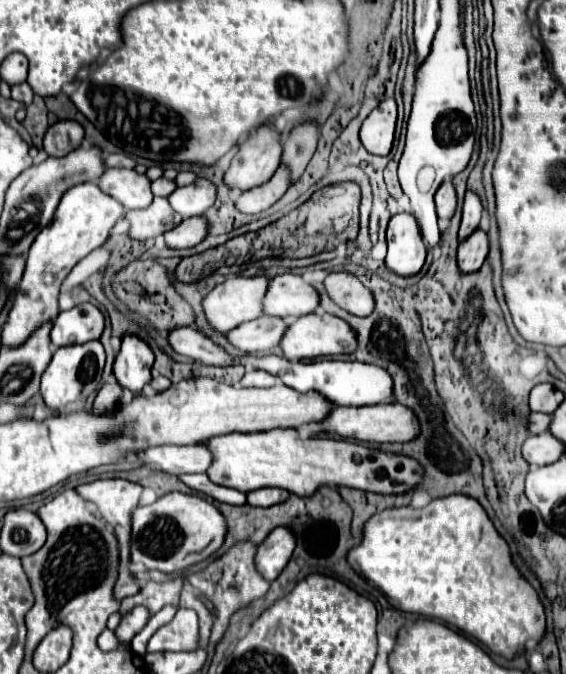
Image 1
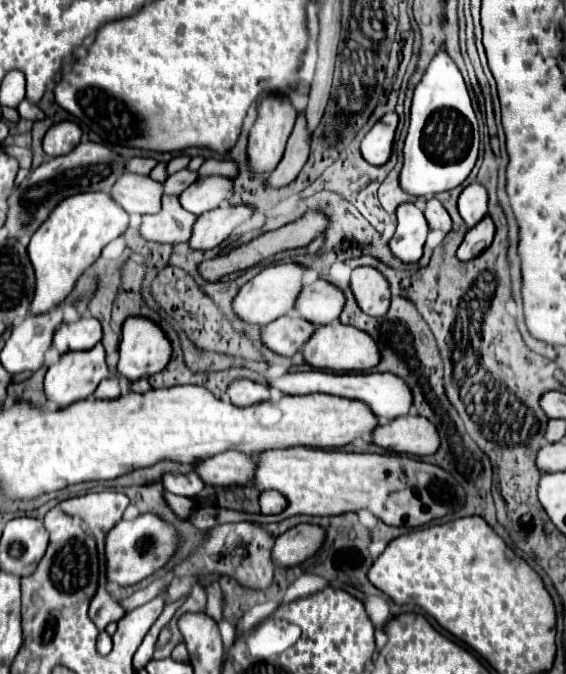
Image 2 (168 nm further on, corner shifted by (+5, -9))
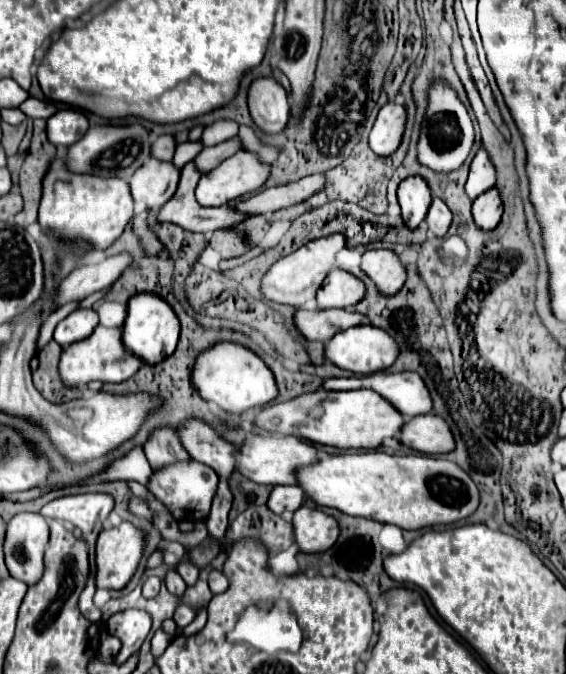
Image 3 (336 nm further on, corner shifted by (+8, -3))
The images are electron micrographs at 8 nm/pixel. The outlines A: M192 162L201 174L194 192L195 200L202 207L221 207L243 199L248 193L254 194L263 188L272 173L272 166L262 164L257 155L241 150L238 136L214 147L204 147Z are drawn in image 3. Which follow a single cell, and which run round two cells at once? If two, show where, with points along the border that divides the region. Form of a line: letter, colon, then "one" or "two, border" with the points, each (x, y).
A: two, border (240, 150), (227, 156), (211, 170), (201, 174)

